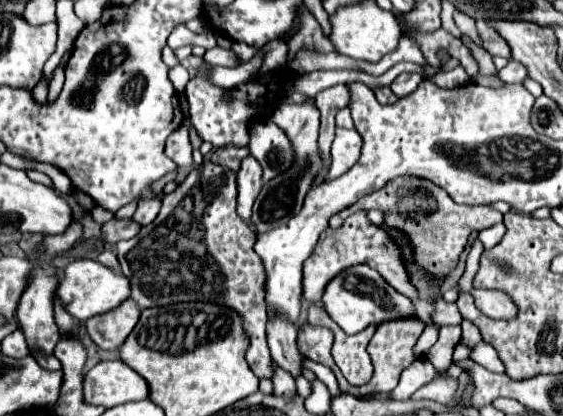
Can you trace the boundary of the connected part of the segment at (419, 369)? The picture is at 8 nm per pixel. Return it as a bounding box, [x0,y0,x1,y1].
[391,359,435,399]

